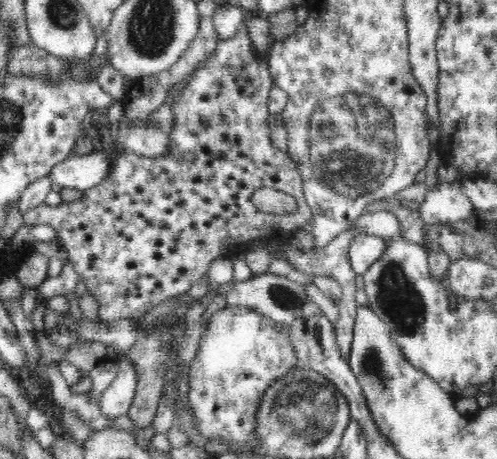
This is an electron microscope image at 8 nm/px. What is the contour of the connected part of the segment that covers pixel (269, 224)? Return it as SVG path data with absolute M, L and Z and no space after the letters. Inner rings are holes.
M245 20L240 24L240 28L232 34L232 38L221 39L216 44L216 50L214 54L210 54L204 62L200 62L198 70L188 76L189 82L185 84L186 88L181 88L182 92L178 90L172 100L170 100L171 110L174 114L173 125L168 133L170 142L174 142L172 148L178 148L178 152L194 152L196 158L192 164L186 164L184 160L180 160L176 154L172 154L174 150L170 148L168 154L164 156L158 156L158 158L148 158L147 156L138 156L131 151L122 150L114 156L112 168L108 172L108 176L104 176L94 188L88 188L88 192L82 192L82 197L79 200L73 202L62 202L58 206L50 206L45 202L36 206L36 208L30 208L23 214L23 224L48 224L56 230L56 240L59 242L59 246L65 251L65 256L71 261L73 268L77 272L80 280L86 283L86 287L90 295L92 295L98 303L100 321L102 323L118 323L119 321L138 321L146 315L158 304L163 303L171 297L178 297L184 295L192 286L194 286L198 280L202 279L202 276L206 274L212 260L226 256L232 246L236 244L246 244L248 240L255 240L259 238L282 240L286 232L296 231L300 226L308 223L312 218L312 211L307 205L305 194L303 193L303 180L296 166L296 163L291 159L291 156L287 152L283 152L278 149L272 143L270 139L270 117L266 102L268 102L268 95L270 90L274 87L274 82L269 73L268 54L266 58L259 58L254 52L250 37L248 36ZM260 188L270 188L272 190L279 190L285 192L290 196L293 196L298 203L298 210L296 212L288 212L288 214L270 214L269 212L262 212L258 210L254 204L251 203L252 194Z

